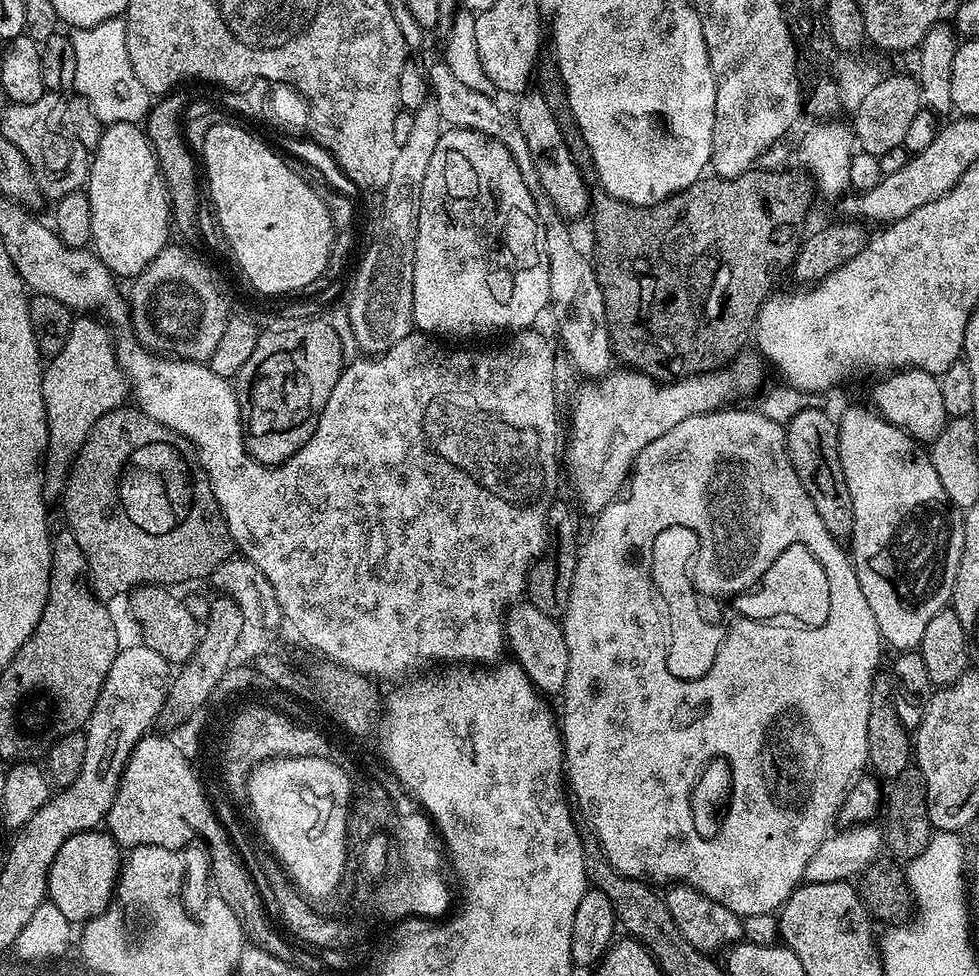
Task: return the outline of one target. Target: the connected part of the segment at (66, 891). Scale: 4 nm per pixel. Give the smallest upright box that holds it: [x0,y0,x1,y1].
[47,830,122,922]

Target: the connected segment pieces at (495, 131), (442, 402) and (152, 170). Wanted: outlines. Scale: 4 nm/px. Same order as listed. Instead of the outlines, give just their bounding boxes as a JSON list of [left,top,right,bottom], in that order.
[[426,62,537,189],[114,327,560,680],[86,124,170,277]]

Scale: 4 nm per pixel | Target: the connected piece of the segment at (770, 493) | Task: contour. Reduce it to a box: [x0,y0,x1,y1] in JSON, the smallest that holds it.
[562,410,882,918]

